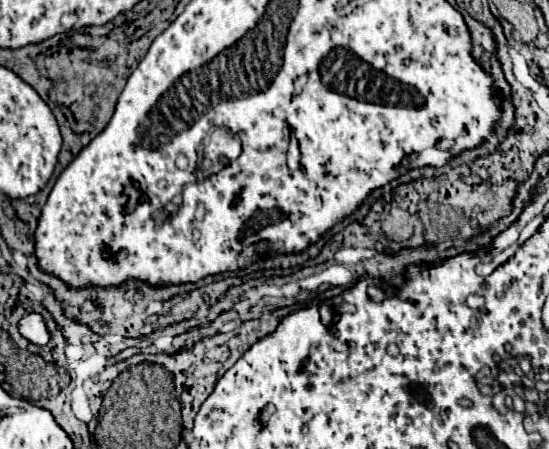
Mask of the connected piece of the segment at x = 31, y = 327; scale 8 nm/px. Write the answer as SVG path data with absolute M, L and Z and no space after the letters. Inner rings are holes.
M37 313L25 315L19 323L19 331L25 339L29 339L35 345L45 345L49 341L49 333L45 329L45 323L43 323L41 315L37 315Z

